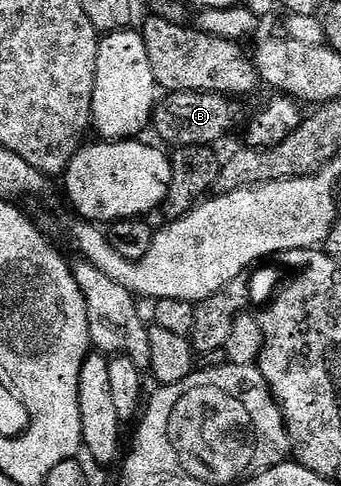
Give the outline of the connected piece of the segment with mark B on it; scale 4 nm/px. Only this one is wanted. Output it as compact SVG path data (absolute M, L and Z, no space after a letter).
M170 92L157 103L155 112L150 121L151 131L156 131L166 143L172 144L173 149L185 148L186 146L216 146L223 138L224 132L228 132L240 120L239 99L223 96L220 92Z

